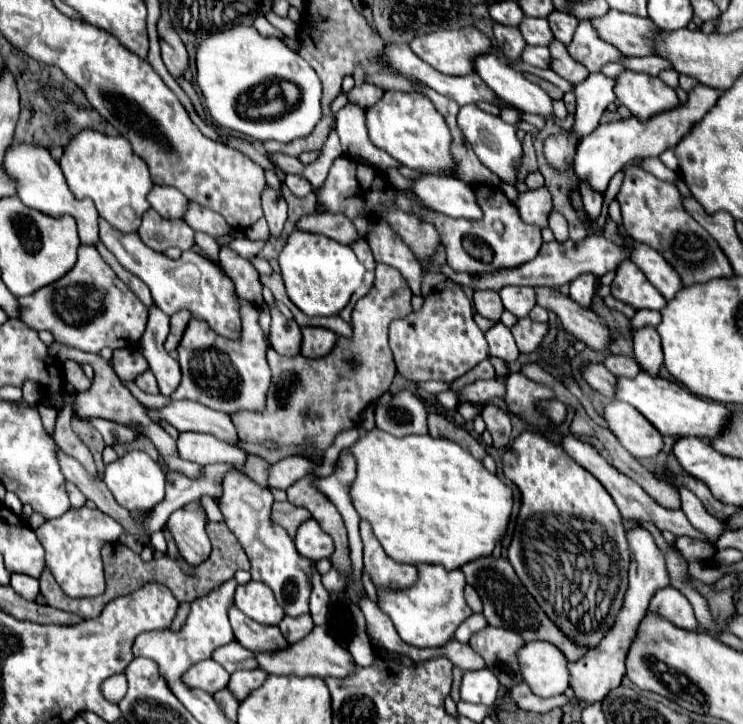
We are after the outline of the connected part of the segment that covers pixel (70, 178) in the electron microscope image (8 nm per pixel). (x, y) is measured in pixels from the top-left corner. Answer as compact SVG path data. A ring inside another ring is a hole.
M82 130L70 140L60 158L66 182L76 198L90 198L100 216L122 232L136 232L142 214L150 208L146 196L152 190L148 166L132 150L124 136L106 136L98 130Z

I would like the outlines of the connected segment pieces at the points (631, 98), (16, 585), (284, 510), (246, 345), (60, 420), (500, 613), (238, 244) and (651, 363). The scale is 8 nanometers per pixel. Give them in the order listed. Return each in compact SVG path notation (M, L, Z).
M624 70L616 76L614 94L618 102L624 104L640 120L648 120L650 116L680 104L676 92L660 78L632 70Z
M12 574L10 586L12 586L22 598L28 598L28 600L34 600L36 594L38 594L38 580L36 580L36 578L30 578L30 576Z
M274 502L272 506L272 520L280 526L286 528L288 536L294 538L296 530L302 522L306 522L310 518L310 512L306 508L296 508L288 502Z
M240 300L240 318L242 318L242 334L238 340L224 338L216 334L208 324L198 318L192 318L182 334L178 344L178 362L182 368L182 382L174 390L170 398L161 394L151 395L140 390L135 383L123 381L130 392L146 407L162 408L168 400L192 400L204 404L212 410L220 410L226 414L238 410L260 410L266 404L266 392L270 384L270 368L266 362L268 342L258 324L260 308L252 302Z
M62 408L60 414L58 414L58 418L56 418L56 426L54 426L52 438L54 438L56 446L58 446L64 454L76 458L76 460L88 470L90 476L96 476L96 464L94 464L94 460L92 460L92 454L90 454L90 450L84 446L84 442L72 432L70 420L72 420L72 408Z
M482 556L476 558L468 564L464 564L460 568L466 576L466 582L480 594L482 604L484 604L484 616L488 620L488 624L496 626L496 628L506 628L512 630L516 634L520 634L524 638L524 642L534 642L534 640L542 640L542 642L550 642L554 644L568 662L576 662L584 652L580 652L580 648L576 648L576 644L568 644L568 640L564 640L564 634L556 628L556 624L552 624L552 620L548 620L548 616L544 616L542 608L536 604L536 600L530 596L530 592L522 586L522 582L518 580L514 568L510 566L510 562L500 556L494 558L490 556Z
M248 239L233 240L229 247L238 252L242 257L249 258L260 253L265 245L264 241L250 241Z
M646 326L634 334L634 358L644 372L650 376L660 376L662 368L662 346L660 336L652 326Z

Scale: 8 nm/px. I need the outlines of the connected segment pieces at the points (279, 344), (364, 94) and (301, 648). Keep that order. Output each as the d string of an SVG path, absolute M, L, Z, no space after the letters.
M270 308L270 314L272 314L272 324L268 332L270 346L284 356L300 354L300 340L302 340L300 326L294 320L284 318L276 308Z
M362 84L346 92L346 98L348 98L348 104L356 104L366 110L366 108L372 108L382 98L382 94L384 94L382 88L376 88L372 84Z
M314 626L314 630L300 642L282 648L282 650L274 650L274 652L254 652L260 670L268 672L268 674L298 674L298 676L318 676L318 678L328 678L328 676L336 676L336 678L344 678L352 672L354 668L354 660L350 656L350 652L346 648L342 648L334 638L332 632L328 630L328 626Z

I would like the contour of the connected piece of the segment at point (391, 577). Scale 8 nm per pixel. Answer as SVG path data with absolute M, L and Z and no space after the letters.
M365 520L360 521L360 536L363 542L363 570L366 570L374 584L388 584L406 588L416 580L416 566L412 564L398 564L386 556L380 548L378 540L372 536L372 528Z

